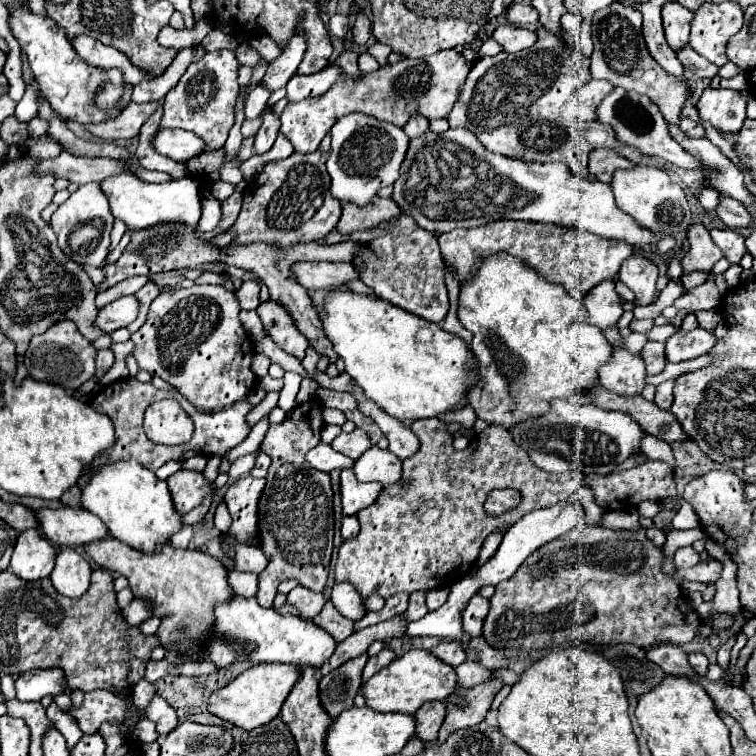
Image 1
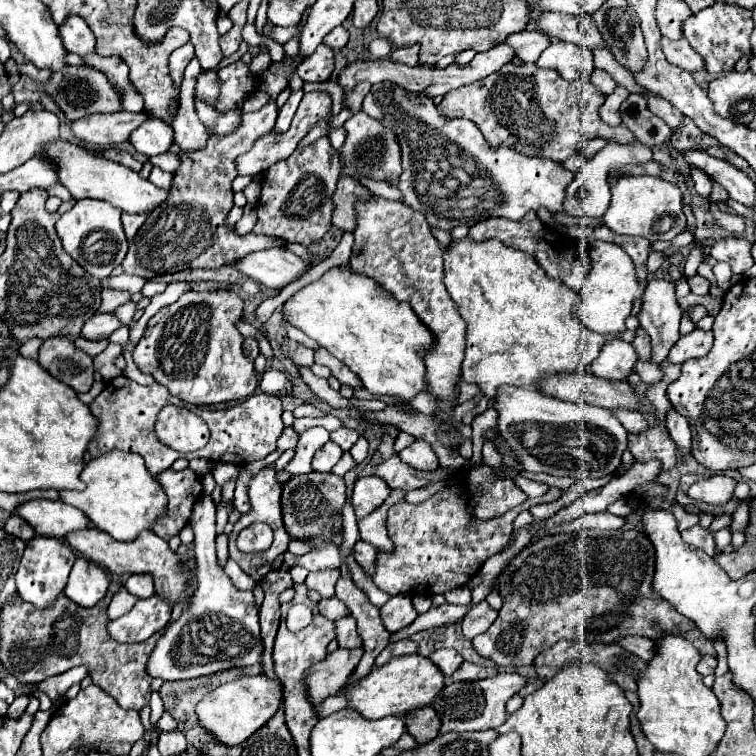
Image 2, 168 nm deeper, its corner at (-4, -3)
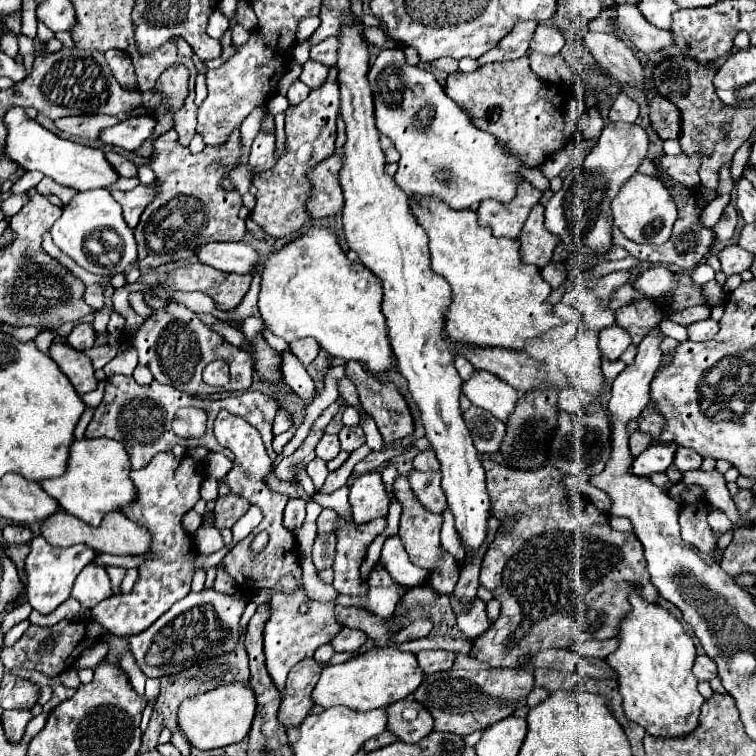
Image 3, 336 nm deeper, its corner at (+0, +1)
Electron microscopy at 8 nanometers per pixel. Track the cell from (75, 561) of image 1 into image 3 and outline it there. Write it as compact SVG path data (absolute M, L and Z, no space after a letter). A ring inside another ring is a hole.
M90 562L76 578L72 588L72 598L76 598L84 608L94 608L104 598L112 596L110 578L104 566Z

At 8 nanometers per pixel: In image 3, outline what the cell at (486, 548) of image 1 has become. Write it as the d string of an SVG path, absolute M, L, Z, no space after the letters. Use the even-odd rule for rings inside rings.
M634 432L632 436L630 436L630 454L632 454L632 458L636 458L644 448L648 448L648 436L644 436L644 434L640 434L640 432Z

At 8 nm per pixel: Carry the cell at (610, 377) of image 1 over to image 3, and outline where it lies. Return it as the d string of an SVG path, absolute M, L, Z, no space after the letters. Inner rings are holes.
M618 324L606 326L600 330L600 340L598 340L598 348L602 352L604 358L608 358L610 362L620 360L622 352L630 346L630 336L626 334L626 330L622 330Z

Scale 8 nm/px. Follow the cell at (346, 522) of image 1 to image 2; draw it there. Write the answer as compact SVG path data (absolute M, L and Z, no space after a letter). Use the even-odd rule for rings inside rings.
M358 540L356 546L354 546L354 556L356 556L358 564L362 566L364 574L370 576L370 574L374 572L374 560L376 560L376 550L374 550L374 546L364 544L362 540Z

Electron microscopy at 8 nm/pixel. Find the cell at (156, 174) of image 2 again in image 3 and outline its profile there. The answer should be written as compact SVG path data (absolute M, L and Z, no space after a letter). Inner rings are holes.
M154 180L152 184L144 186L136 186L134 190L130 192L120 192L120 190L112 190L112 196L116 202L120 202L122 210L124 210L124 220L130 228L136 228L138 220L140 220L140 214L144 212L144 208L154 200L154 196L158 194L158 180Z

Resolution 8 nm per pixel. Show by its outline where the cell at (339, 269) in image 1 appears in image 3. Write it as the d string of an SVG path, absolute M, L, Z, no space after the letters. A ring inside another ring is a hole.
M210 242L196 254L202 264L222 272L252 274L260 262L260 254L246 242Z

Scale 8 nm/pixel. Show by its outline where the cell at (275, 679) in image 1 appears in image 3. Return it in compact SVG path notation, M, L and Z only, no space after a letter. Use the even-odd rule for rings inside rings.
M230 682L210 692L186 698L180 704L178 726L192 746L200 750L212 750L212 748L224 748L240 742L250 732L254 716L256 716L254 690L244 682Z

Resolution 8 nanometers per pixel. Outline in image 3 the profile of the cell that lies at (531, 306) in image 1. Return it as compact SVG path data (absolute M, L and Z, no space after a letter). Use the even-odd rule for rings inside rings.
M414 196L410 208L426 230L430 240L430 256L432 270L448 280L452 286L452 306L446 312L446 334L454 344L468 344L474 348L508 348L514 352L522 352L528 340L542 338L548 330L562 326L562 318L552 312L552 304L548 304L548 296L552 294L552 286L542 278L536 266L524 264L520 256L520 242L510 238L496 238L490 228L482 228L476 222L476 212L472 210L448 210L442 206L438 198L418 198Z

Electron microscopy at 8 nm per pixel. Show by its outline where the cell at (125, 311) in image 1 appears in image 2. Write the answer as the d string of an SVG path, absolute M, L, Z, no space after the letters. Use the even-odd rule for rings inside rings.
M94 314L90 320L86 320L86 324L82 326L80 336L86 340L104 340L108 338L116 328L120 326L120 322L116 320L116 316L112 314Z

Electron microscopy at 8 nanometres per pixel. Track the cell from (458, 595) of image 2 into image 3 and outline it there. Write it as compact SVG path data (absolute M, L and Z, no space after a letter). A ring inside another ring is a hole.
M474 598L468 610L456 612L456 618L458 618L458 628L466 638L476 638L490 626L490 620L486 616L486 604L480 598Z

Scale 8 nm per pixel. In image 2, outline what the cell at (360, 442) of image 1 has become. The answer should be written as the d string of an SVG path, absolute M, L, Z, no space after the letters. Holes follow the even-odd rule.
M344 452L344 456L338 460L338 464L334 466L334 470L330 470L332 474L336 474L336 476L344 476L348 470L352 470L356 466L356 462L354 462L354 458L352 458L352 454L350 452Z

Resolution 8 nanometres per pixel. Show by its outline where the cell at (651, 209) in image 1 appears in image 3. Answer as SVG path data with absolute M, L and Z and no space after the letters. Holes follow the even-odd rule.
M636 172L628 182L624 182L620 192L612 200L612 214L614 214L614 224L622 230L622 234L628 240L648 242L648 244L668 242L672 226L678 218L672 194L662 186L662 182L658 182L652 176L644 176L640 172Z

